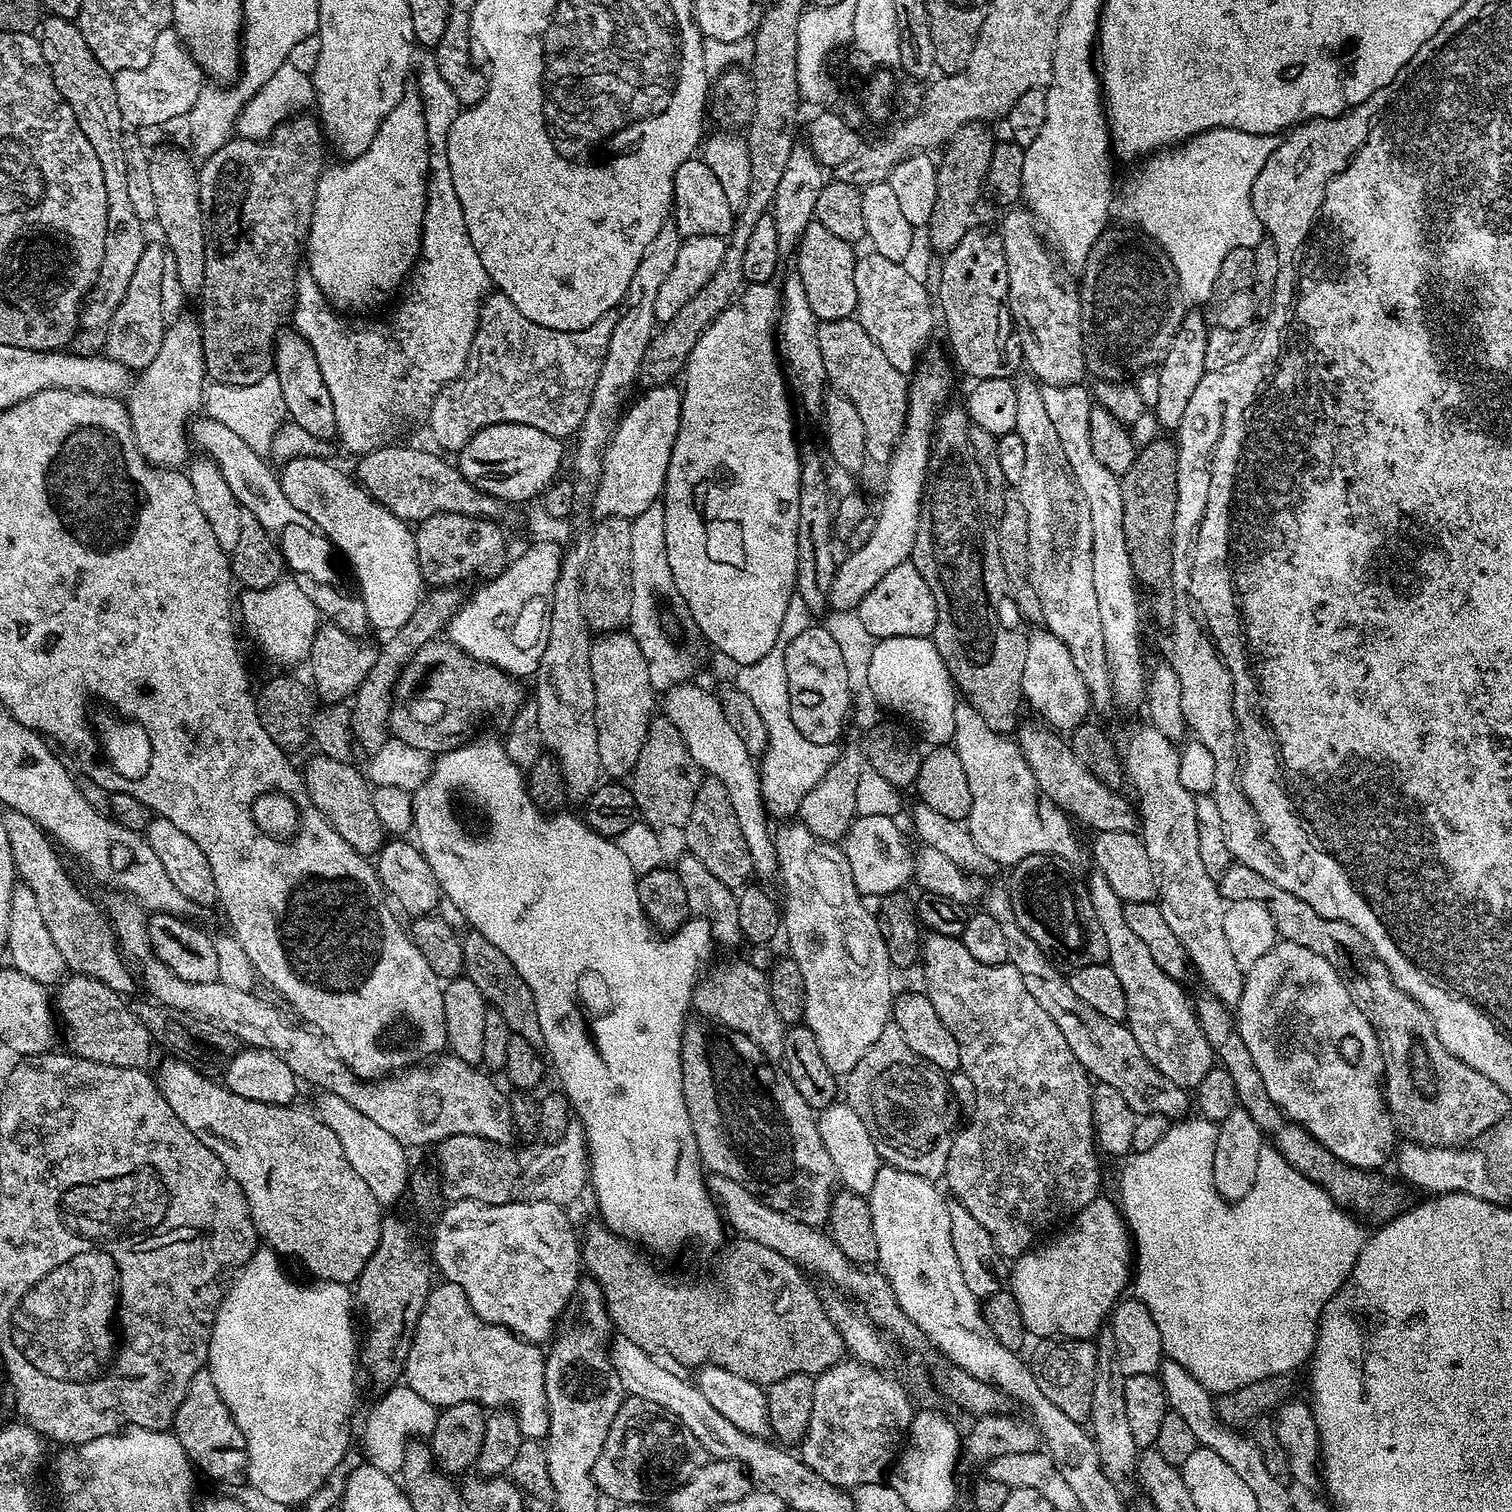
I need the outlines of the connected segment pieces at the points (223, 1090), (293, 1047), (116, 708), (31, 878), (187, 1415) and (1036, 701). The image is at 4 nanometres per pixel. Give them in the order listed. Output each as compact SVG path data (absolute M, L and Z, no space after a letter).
M167 1058L160 1065L155 1065L154 1079L160 1092L166 1098L166 1102L170 1106L170 1110L174 1110L174 1114L178 1114L178 1122L182 1122L182 1126L186 1126L186 1130L190 1130L190 1134L194 1134L194 1138L198 1138L198 1142L202 1142L202 1146L206 1146L206 1150L214 1150L214 1154L218 1154L218 1158L222 1161L222 1166L226 1166L226 1170L230 1174L230 1178L234 1178L234 1182L238 1182L238 1186L242 1186L242 1194L246 1194L248 1205L250 1206L250 1214L252 1221L256 1227L257 1237L266 1239L267 1247L274 1249L281 1257L297 1256L310 1271L313 1272L317 1281L338 1282L339 1284L351 1285L353 1282L359 1281L362 1270L366 1266L366 1262L370 1262L370 1258L374 1254L374 1250L378 1246L380 1238L380 1222L382 1219L382 1205L378 1202L378 1198L374 1198L374 1193L370 1190L370 1186L366 1186L366 1182L362 1182L362 1178L358 1178L358 1174L354 1171L354 1166L350 1166L350 1162L346 1162L346 1150L342 1150L342 1142L338 1138L338 1134L334 1134L334 1130L330 1130L330 1126L322 1123L315 1111L304 1108L296 1108L292 1104L267 1104L266 1102L254 1102L250 1098L242 1098L242 1094L234 1094L229 1088L224 1087L223 1083L216 1084L211 1075L200 1072L194 1066L190 1066L179 1058Z
M152 964L152 976L148 976L148 972L138 972L141 985L151 992L159 1005L187 1016L197 1025L228 1033L243 1045L270 1050L289 1066L299 1081L308 1079L317 1084L317 1089L346 1098L354 1110L362 1110L366 1118L382 1126L386 1134L394 1134L398 1143L409 1149L424 1148L427 1144L436 1146L451 1136L477 1136L511 1145L512 1136L517 1135L506 1092L492 1081L495 1079L487 1071L462 1062L457 1056L444 1054L427 1066L413 1066L375 1082L362 1080L336 1057L315 1031L284 1022L270 1005L256 996L257 993L234 990L234 986L220 981L184 982L171 970L164 972L165 968L166 965L156 968L156 964Z
M86 694L84 728L88 728L88 736L94 738L94 762L110 770L112 776L120 776L120 780L128 780L128 784L140 784L140 780L152 772L152 736L147 736L144 720L130 718L130 713L122 711L120 704L106 702L106 697L99 694Z
M11 810L5 813L3 819L14 854L17 877L35 894L50 938L61 951L65 967L75 975L92 977L115 992L128 994L134 982L136 986L136 978L117 948L117 938L108 916L72 882L62 866L57 847L32 819Z
M202 1370L190 1378L190 1390L186 1390L182 1406L178 1406L174 1435L178 1442L182 1442L189 1460L201 1473L204 1471L210 1479L217 1480L220 1484L245 1483L248 1474L246 1438L242 1438L242 1430L238 1430L208 1371Z
M1036 630L1029 635L1020 691L1027 707L1029 704L1044 716L1045 725L1056 730L1079 728L1089 719L1088 708L1093 707L1086 682L1082 682L1082 674L1078 674L1078 666L1074 666L1074 658L1070 658L1070 650L1066 650L1064 643L1047 630Z

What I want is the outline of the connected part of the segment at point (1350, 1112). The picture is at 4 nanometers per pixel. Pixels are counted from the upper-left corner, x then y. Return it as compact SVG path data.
M1289 940L1277 942L1266 954L1262 954L1262 958L1258 958L1258 962L1254 962L1252 968L1247 969L1242 998L1234 1009L1234 1015L1236 1028L1242 1034L1242 1042L1246 1042L1246 1050L1250 1050L1250 1058L1254 1058L1254 1066L1258 1066L1258 1074L1262 1074L1266 1094L1270 1094L1272 1101L1288 1119L1300 1124L1330 1154L1334 1154L1343 1164L1349 1164L1352 1168L1380 1170L1387 1160L1389 1163L1393 1159L1398 1148L1398 1133L1395 1124L1392 1123L1392 1114L1388 1110L1384 1094L1384 1059L1380 1053L1376 1032L1370 1026L1366 1014L1362 1014L1362 1010L1356 1005L1351 987L1337 972L1335 966L1326 962L1326 958L1322 958L1322 954L1314 954L1314 950L1306 950L1306 946L1298 946Z

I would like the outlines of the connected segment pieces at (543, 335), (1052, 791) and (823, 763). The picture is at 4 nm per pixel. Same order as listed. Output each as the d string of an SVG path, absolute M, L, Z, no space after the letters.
M498 290L489 291L480 306L480 326L476 329L472 354L464 375L446 385L428 410L426 425L436 439L435 447L445 448L440 449L445 453L452 452L448 454L459 453L476 432L495 424L534 426L538 430L546 430L546 434L551 436L571 437L580 428L582 418L586 418L616 321L617 317L609 314L598 318L594 326L581 332L550 330L530 322L530 318L526 318L526 314L522 314L522 310L518 310L506 294Z
M1028 724L1025 728L1023 725L1018 732L1018 743L1041 793L1053 800L1056 807L1063 808L1069 817L1077 816L1086 827L1092 828L1093 833L1133 831L1138 824L1133 805L1131 808L1119 796L1119 791L1108 788L1092 776L1086 766L1075 757L1069 741L1060 737L1063 735L1057 734L1051 727L1037 724Z
M793 594L790 598L790 606L786 606L786 618L782 618L782 630L778 630L778 638L774 641L770 654L766 654L766 658L758 658L758 662L743 665L737 671L740 673L737 674L736 680L734 680L735 687L744 692L746 698L750 698L750 702L754 702L754 710L758 710L762 722L766 722L768 748L759 761L758 767L760 770L760 789L764 795L765 805L773 817L795 817L799 813L802 798L806 798L806 794L810 794L810 790L814 790L814 786L818 786L818 782L830 770L830 766L838 755L836 744L819 744L818 742L810 742L810 738L802 738L802 734L798 734L798 726L794 726L794 722L790 718L790 690L786 686L786 658L784 657L784 651L786 646L790 646L790 642L794 642L794 638L798 638L798 634L802 634L802 630L809 628L813 620L814 614L806 606L806 602L802 602L800 596Z

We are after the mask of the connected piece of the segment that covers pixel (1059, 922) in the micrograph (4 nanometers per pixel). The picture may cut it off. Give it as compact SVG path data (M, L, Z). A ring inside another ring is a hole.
M1034 854L1017 862L1011 869L1012 877L1006 881L1018 926L1042 946L1053 964L1064 970L1103 964L1108 959L1106 934L1102 934L1098 914L1094 914L1082 880L1072 873L1072 868L1069 861L1057 856Z

